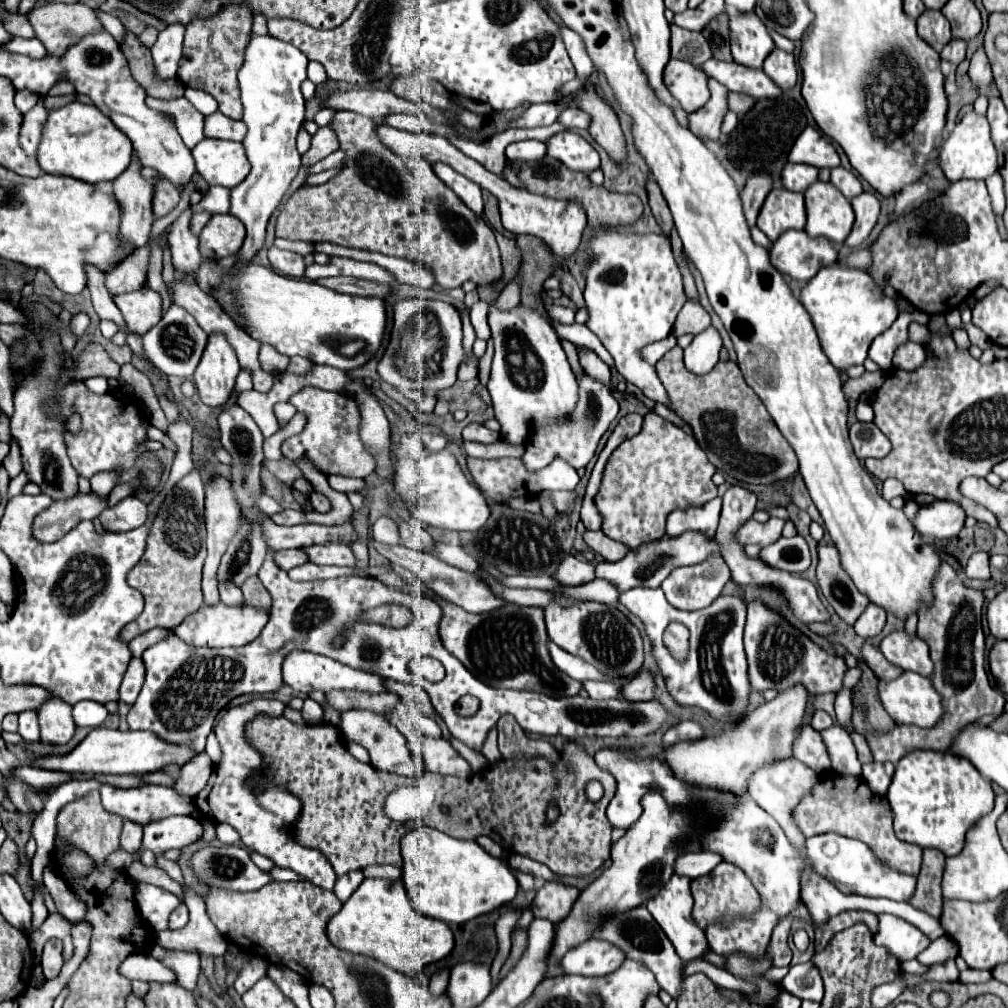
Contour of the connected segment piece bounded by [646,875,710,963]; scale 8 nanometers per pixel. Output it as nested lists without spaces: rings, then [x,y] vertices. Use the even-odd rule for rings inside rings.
[[[672,875],[670,881],[660,889],[660,893],[646,903],[646,909],[652,913],[656,923],[662,927],[666,937],[672,941],[678,957],[684,963],[690,963],[692,959],[704,959],[706,953],[710,951],[704,931],[692,919],[692,905],[694,905],[694,899],[690,893],[690,879],[680,877],[680,875]]]

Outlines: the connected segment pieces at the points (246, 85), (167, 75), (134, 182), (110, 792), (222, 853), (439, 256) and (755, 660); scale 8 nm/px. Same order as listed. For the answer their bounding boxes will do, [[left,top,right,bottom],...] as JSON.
[[230,35,308,263],[150,23,184,81],[114,159,154,247],[100,785,200,825],[192,845,274,891],[276,111,502,289],[744,599,846,695]]

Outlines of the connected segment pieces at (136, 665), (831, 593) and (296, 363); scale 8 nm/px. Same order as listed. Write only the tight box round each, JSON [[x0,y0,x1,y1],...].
[[120,657,144,705],[816,545,870,625],[288,357,312,375]]

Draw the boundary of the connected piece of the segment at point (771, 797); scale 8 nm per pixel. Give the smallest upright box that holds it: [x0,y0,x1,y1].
[750,759,820,849]

